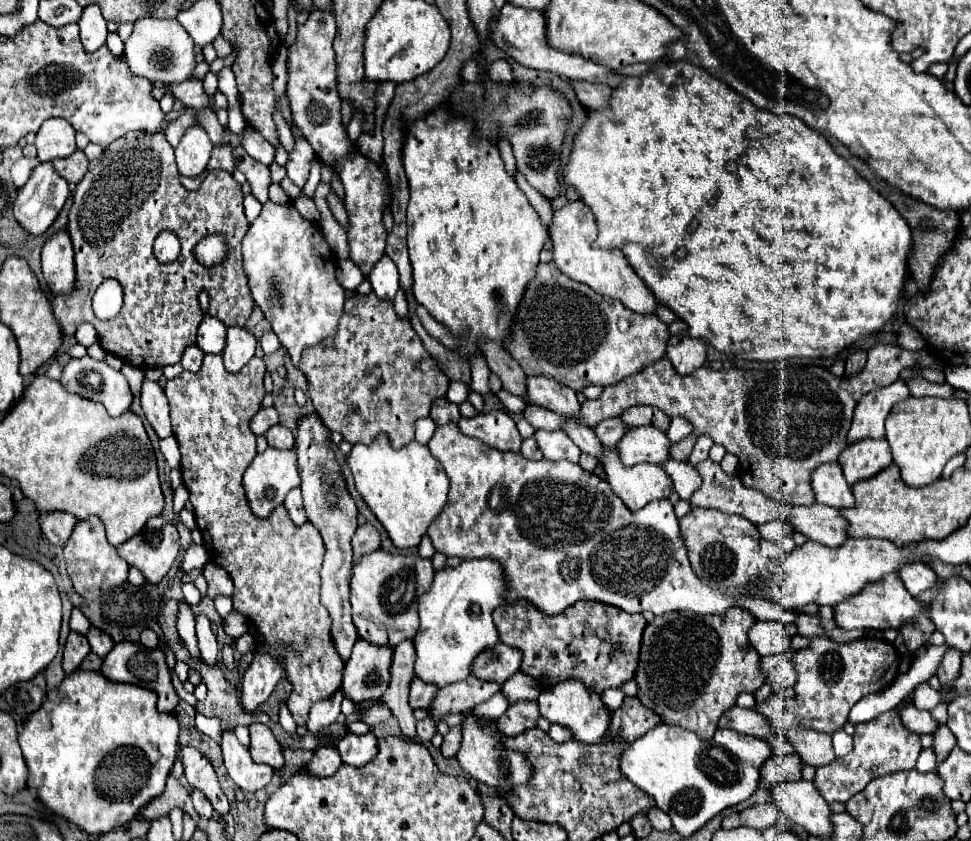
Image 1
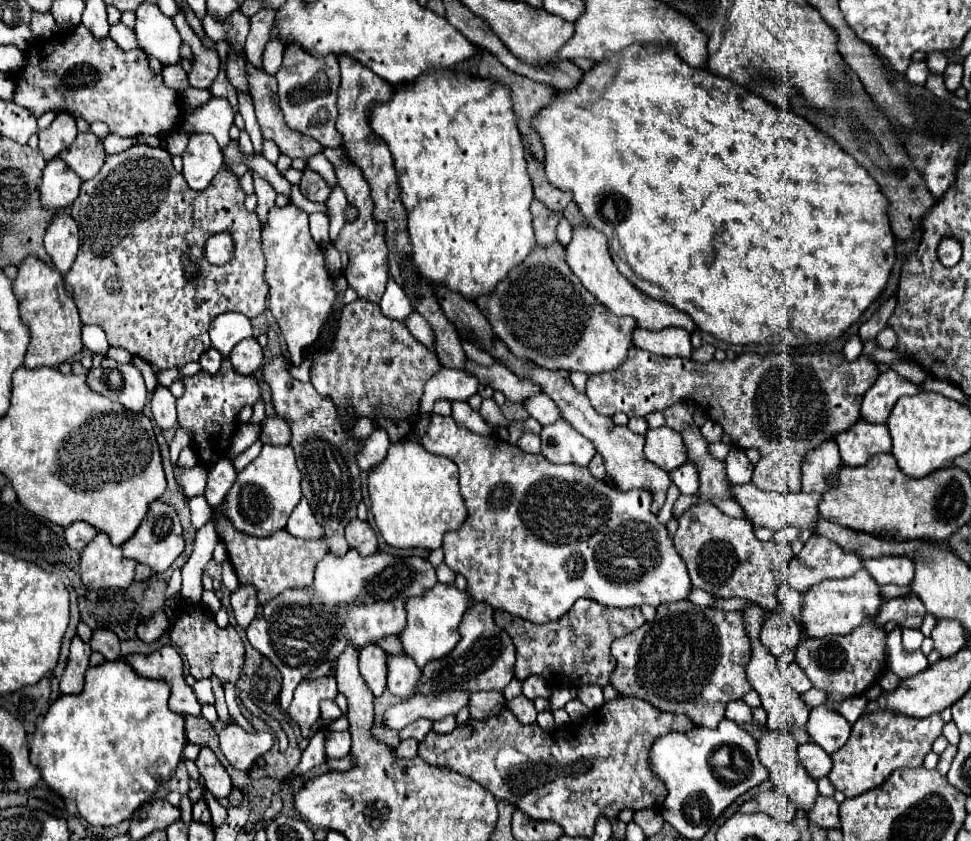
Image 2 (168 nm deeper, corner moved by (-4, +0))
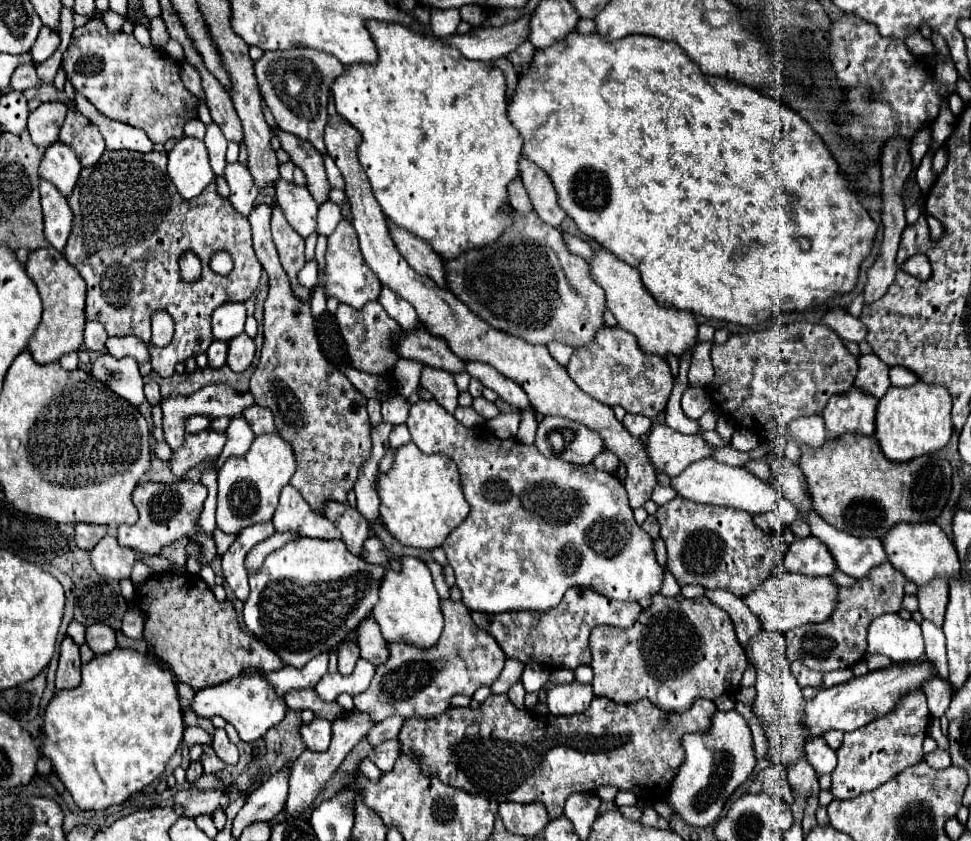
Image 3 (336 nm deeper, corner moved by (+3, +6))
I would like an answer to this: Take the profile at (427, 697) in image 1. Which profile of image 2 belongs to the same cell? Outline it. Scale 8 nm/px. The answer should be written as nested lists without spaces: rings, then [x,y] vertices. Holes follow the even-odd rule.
[[[387,655],[387,687],[393,695],[407,699],[415,695],[421,669],[409,659],[409,655]]]

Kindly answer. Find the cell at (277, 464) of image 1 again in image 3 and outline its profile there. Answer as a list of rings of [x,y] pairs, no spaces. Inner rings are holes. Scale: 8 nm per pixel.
[[[278,433],[258,435],[246,455],[230,457],[218,471],[218,529],[224,533],[240,533],[250,525],[270,523],[274,509],[278,507],[280,491],[290,483],[294,473],[296,461],[288,441],[278,437]]]

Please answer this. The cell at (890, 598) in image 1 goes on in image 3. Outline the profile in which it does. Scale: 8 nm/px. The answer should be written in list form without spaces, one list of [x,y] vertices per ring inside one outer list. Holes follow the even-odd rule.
[[[784,573],[780,577],[770,577],[760,589],[744,597],[744,601],[750,605],[752,613],[758,613],[758,619],[762,621],[764,629],[786,633],[800,625],[828,621],[838,605],[838,589],[840,585],[830,575],[806,577]]]

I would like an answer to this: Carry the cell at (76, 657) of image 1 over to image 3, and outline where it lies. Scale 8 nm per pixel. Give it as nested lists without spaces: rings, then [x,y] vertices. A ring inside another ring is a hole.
[[[64,637],[60,645],[60,663],[56,671],[56,689],[74,689],[80,685],[80,651],[72,637]]]

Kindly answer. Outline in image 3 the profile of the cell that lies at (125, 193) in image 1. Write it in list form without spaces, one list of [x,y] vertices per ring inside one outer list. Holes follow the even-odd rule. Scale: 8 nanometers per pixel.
[[[104,151],[94,167],[80,171],[78,183],[68,197],[68,205],[74,213],[72,233],[64,247],[64,257],[70,265],[78,269],[88,285],[86,291],[86,319],[104,325],[110,337],[134,335],[150,345],[152,337],[152,315],[166,311],[174,319],[174,337],[164,347],[150,345],[150,363],[160,377],[170,377],[178,363],[188,361],[200,353],[206,353],[212,343],[210,317],[212,311],[226,303],[244,303],[256,289],[262,275],[262,265],[256,259],[252,247],[250,223],[240,215],[228,199],[220,197],[216,191],[216,181],[212,181],[198,197],[186,201],[178,197],[176,185],[168,177],[166,169],[168,157],[164,153],[138,153],[138,151]],[[184,251],[194,251],[202,261],[202,277],[196,283],[186,283],[178,273],[178,257]],[[218,251],[228,251],[234,267],[228,275],[218,275],[210,269],[210,259]]]

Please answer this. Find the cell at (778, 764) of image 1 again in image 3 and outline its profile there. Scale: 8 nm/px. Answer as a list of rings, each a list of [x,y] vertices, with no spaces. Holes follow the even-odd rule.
[[[822,737],[808,739],[806,745],[804,745],[804,751],[806,751],[806,759],[810,761],[810,765],[814,767],[814,771],[818,775],[824,775],[824,773],[832,773],[834,771],[836,751],[830,749]]]

